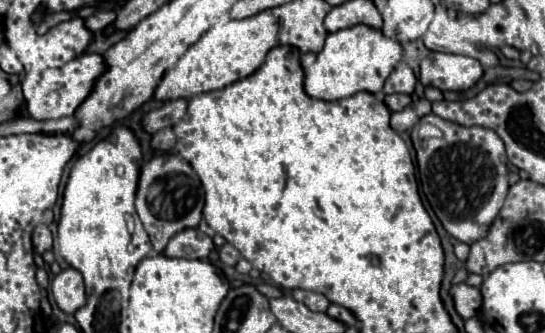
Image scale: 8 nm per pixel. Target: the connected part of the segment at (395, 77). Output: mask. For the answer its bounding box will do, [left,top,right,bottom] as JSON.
[383,62,415,94]

